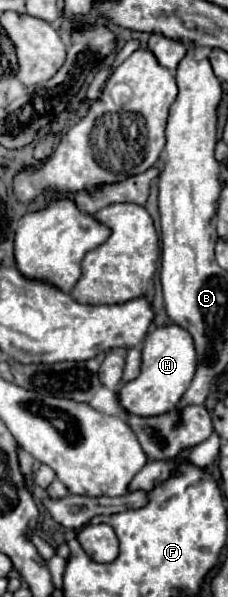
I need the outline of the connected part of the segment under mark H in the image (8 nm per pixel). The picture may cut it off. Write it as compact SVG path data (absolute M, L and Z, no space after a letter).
M166 325L154 329L142 347L142 371L136 379L124 383L118 391L120 407L140 417L156 417L172 411L184 391L188 389L196 369L196 351L190 333L178 325Z

